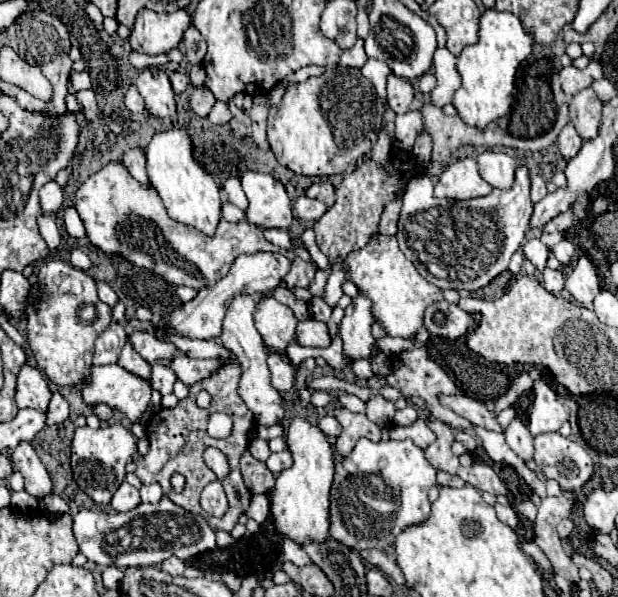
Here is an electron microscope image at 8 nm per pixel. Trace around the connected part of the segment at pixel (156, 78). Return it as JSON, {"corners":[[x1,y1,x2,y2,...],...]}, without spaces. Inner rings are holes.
{"corners":[[150,67,150,69,140,71,140,75,136,79,136,87,138,87,150,115,164,119,164,117,172,117,176,113,174,91,172,91,170,79,164,69]]}

